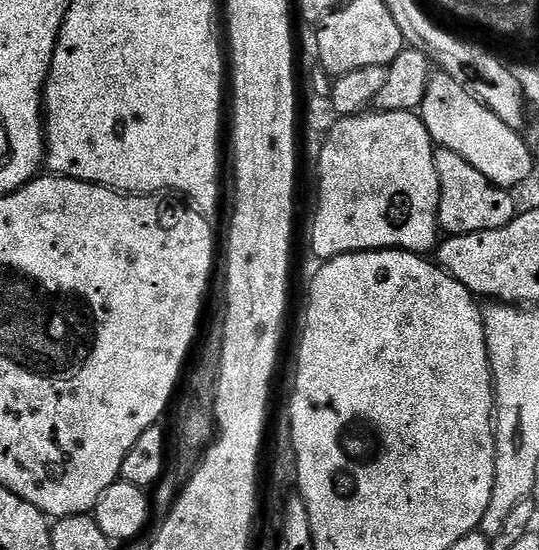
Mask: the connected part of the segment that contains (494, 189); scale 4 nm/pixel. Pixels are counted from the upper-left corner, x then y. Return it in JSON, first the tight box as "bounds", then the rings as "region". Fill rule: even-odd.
{"bounds":[435,149,517,235],"region":[[[436,149],[435,163],[439,177],[439,228],[444,235],[472,234],[505,228],[517,213],[510,189],[494,186],[457,152]]]}

